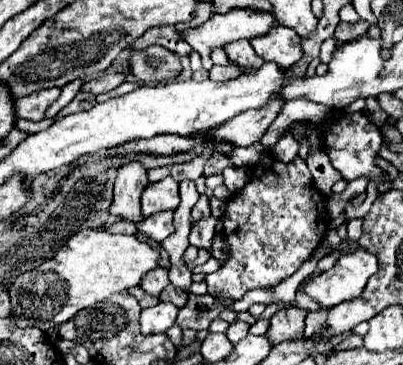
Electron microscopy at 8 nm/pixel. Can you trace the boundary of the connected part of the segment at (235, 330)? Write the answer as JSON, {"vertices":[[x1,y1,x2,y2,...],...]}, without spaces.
{"vertices":[[236,320,234,324,230,324,226,336,228,336,228,340,230,340,232,344,236,344,236,342,240,342,242,338,246,338,248,332,250,332,250,324,246,324,246,322,242,322,242,320]]}

